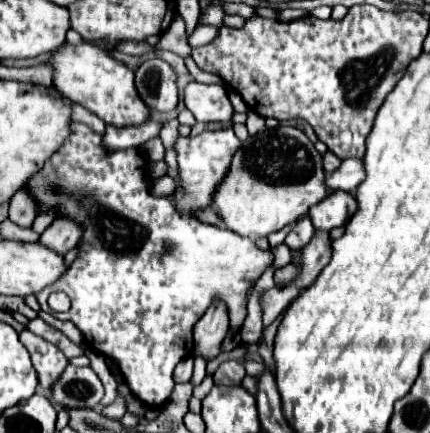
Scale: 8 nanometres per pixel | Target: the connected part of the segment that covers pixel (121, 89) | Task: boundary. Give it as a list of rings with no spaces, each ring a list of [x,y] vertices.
[[[64,43],[58,53],[48,61],[54,67],[54,87],[74,103],[88,107],[94,115],[114,127],[136,127],[150,119],[150,109],[140,99],[134,85],[134,71],[116,61],[108,51],[88,43]]]

